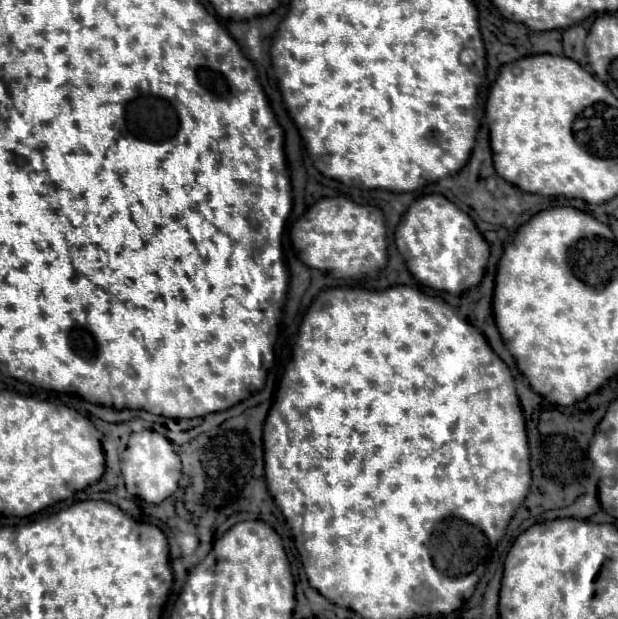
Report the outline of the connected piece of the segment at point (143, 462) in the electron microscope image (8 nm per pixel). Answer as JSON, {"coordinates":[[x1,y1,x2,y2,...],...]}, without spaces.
{"coordinates":[[145,429,141,433,131,433,129,445,121,455,121,473,131,495,141,497,147,503,161,503,177,489,177,479,181,477,181,461,167,437]]}

